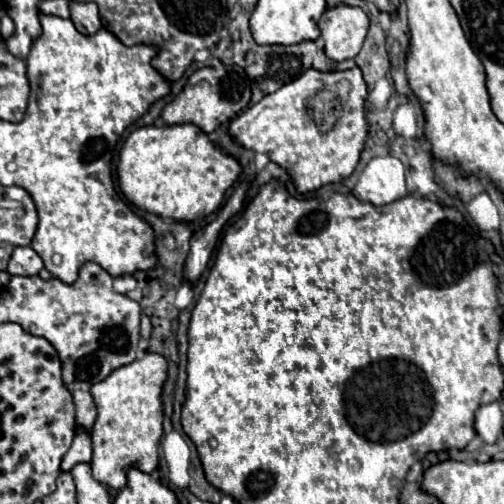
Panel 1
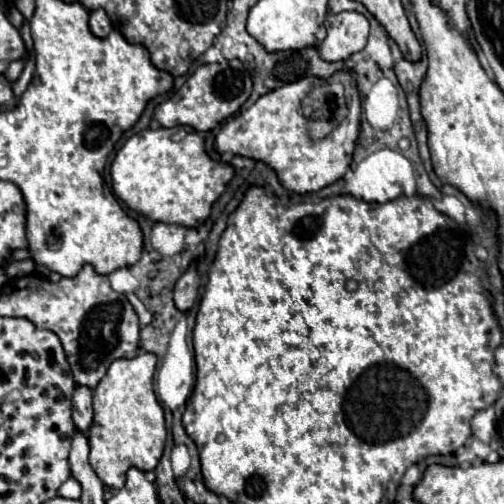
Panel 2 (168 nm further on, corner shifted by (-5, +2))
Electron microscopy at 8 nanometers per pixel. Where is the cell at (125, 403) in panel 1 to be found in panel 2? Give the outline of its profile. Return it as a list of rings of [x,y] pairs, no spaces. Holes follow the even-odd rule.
[[[139,352],[135,358],[117,360],[109,366],[105,378],[97,384],[93,396],[95,418],[87,432],[89,436],[89,464],[105,486],[119,490],[125,484],[127,468],[149,472],[157,466],[165,446],[165,418],[163,408],[153,392],[153,372],[157,356]]]

